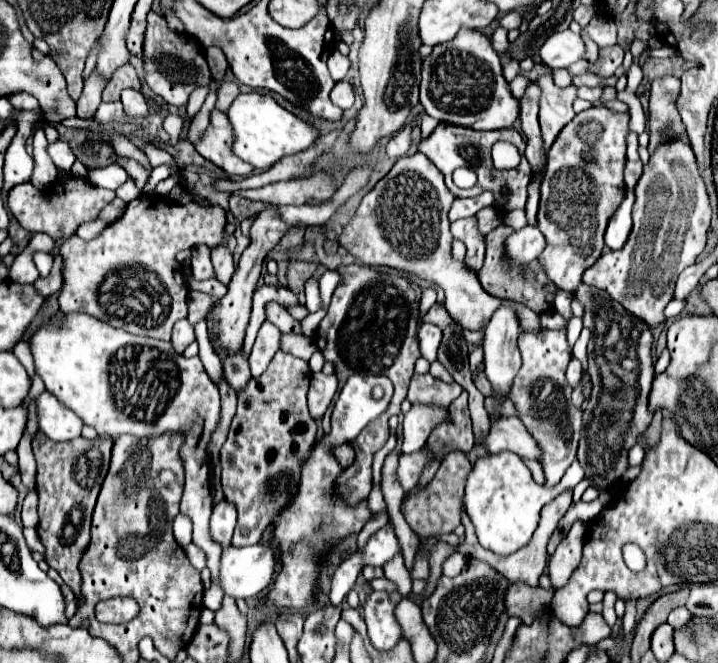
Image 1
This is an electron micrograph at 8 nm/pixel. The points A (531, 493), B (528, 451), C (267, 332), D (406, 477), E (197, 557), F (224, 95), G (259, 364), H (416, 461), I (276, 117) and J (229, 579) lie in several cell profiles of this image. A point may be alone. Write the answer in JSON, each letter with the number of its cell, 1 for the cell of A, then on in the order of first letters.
{"A":1,"B":2,"C":3,"D":4,"E":5,"F":6,"G":3,"H":4,"I":7,"J":8}

